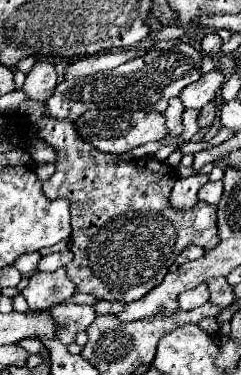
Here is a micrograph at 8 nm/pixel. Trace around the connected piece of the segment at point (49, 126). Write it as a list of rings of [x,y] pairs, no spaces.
[[[44,118],[34,124],[34,132],[46,140],[58,154],[56,172],[44,182],[44,194],[48,198],[68,198],[72,206],[72,236],[70,250],[74,260],[66,266],[68,278],[74,282],[76,292],[92,294],[96,300],[120,300],[134,302],[158,286],[168,274],[174,258],[190,244],[210,250],[218,242],[216,206],[198,202],[190,210],[174,210],[170,206],[170,192],[178,180],[178,172],[166,162],[154,156],[122,160],[116,154],[104,154],[90,142],[82,140],[72,122],[60,122],[56,118]]]

